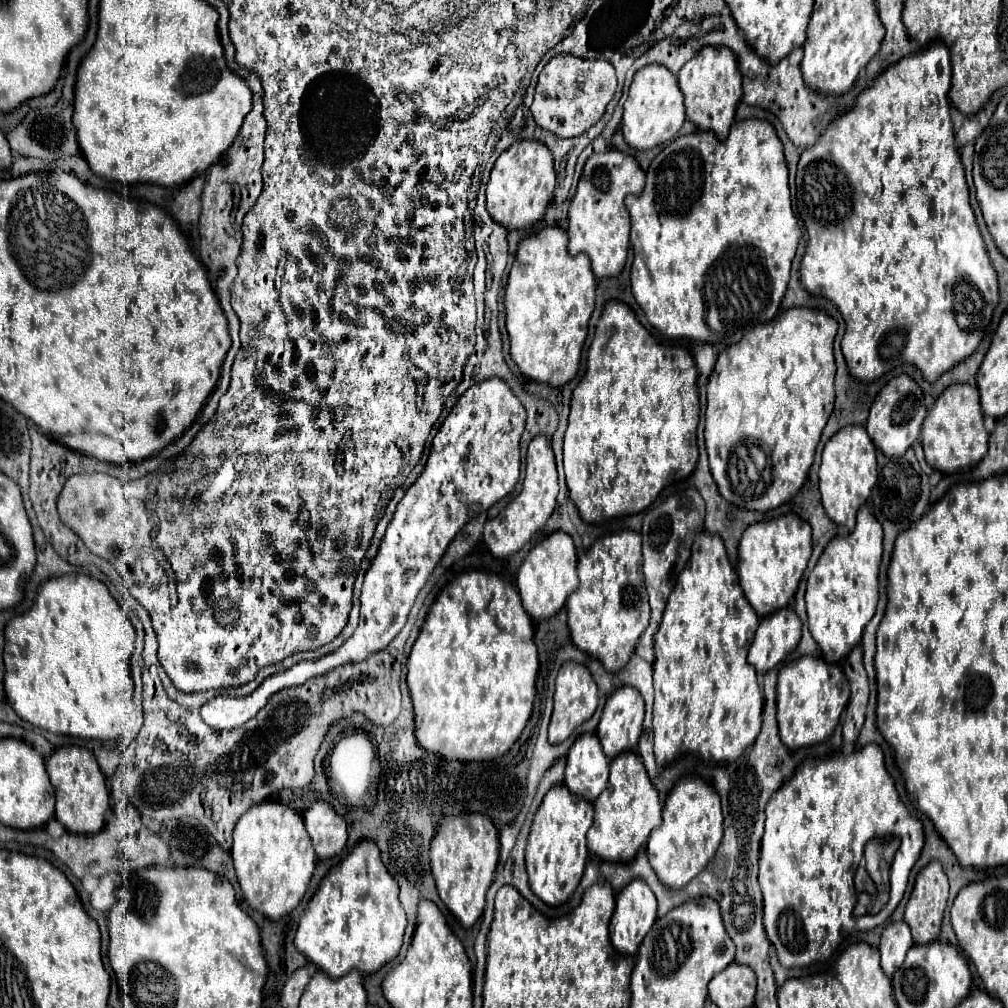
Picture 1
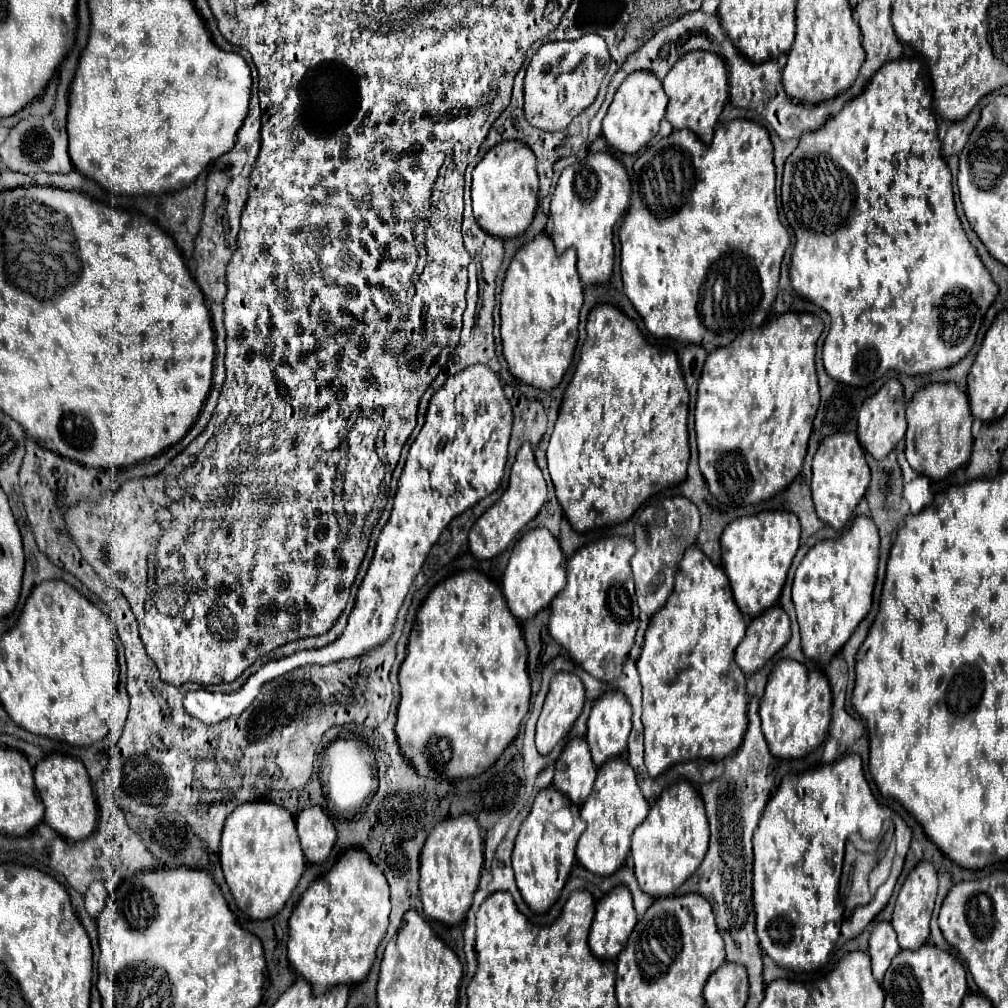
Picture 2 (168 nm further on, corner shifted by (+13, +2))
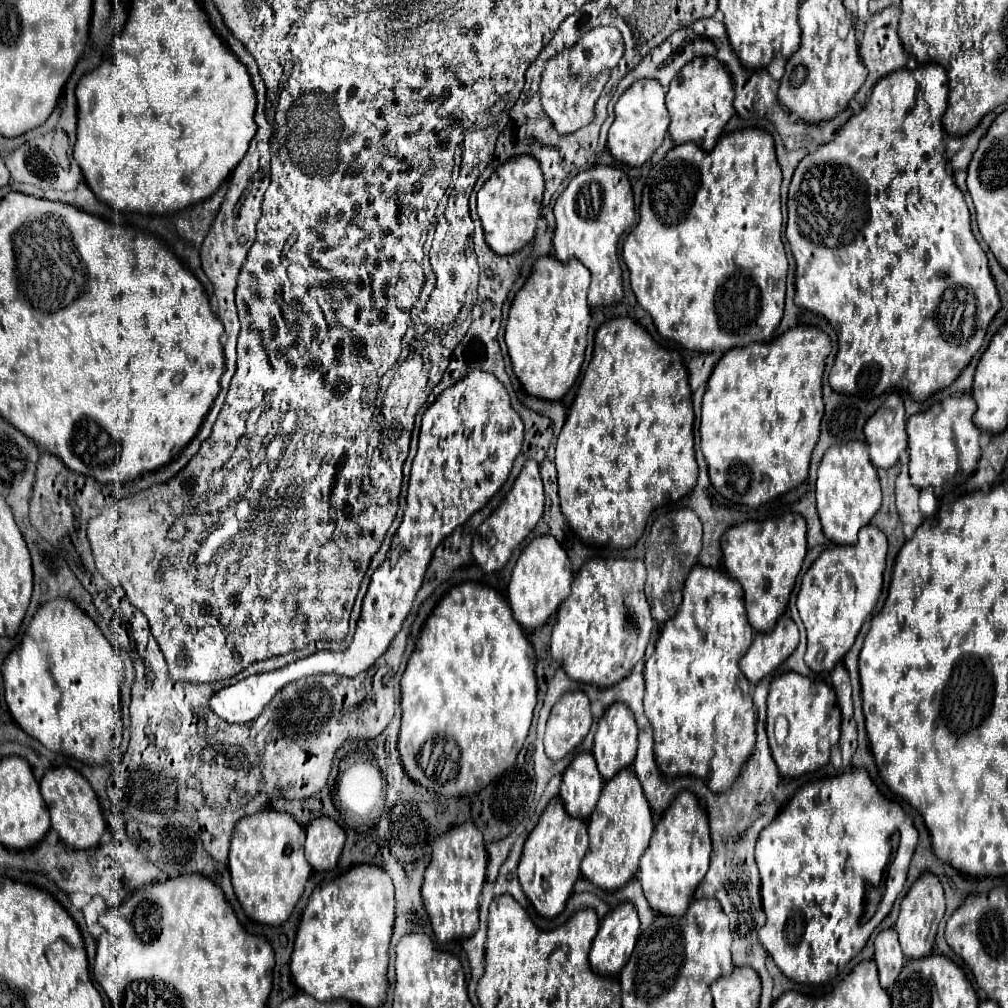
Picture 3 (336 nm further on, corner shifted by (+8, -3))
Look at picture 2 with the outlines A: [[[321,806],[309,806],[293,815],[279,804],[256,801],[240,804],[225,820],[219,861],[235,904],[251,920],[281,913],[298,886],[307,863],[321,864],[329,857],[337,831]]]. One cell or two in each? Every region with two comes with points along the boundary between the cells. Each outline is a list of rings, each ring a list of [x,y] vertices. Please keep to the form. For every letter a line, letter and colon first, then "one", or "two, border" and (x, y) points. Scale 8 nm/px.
A: two, border (295, 815), (294, 823), (298, 841), (301, 852), (307, 862)

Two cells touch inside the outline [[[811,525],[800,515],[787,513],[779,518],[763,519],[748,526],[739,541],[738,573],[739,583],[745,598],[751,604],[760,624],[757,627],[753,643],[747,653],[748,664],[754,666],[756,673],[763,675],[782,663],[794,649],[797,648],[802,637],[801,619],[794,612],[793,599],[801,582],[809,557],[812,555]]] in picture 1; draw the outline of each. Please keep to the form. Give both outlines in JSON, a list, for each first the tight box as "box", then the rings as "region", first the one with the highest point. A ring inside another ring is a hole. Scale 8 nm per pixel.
[{"box":[739,513,812,617],"region":[[[787,513],[779,518],[763,519],[748,526],[739,541],[739,583],[757,617],[769,616],[791,606],[809,557],[812,555],[811,525],[800,515]]]},{"box":[747,606,802,675],"region":[[[793,606],[762,617],[747,653],[748,664],[760,675],[781,664],[797,648],[802,637],[801,625]]]}]

